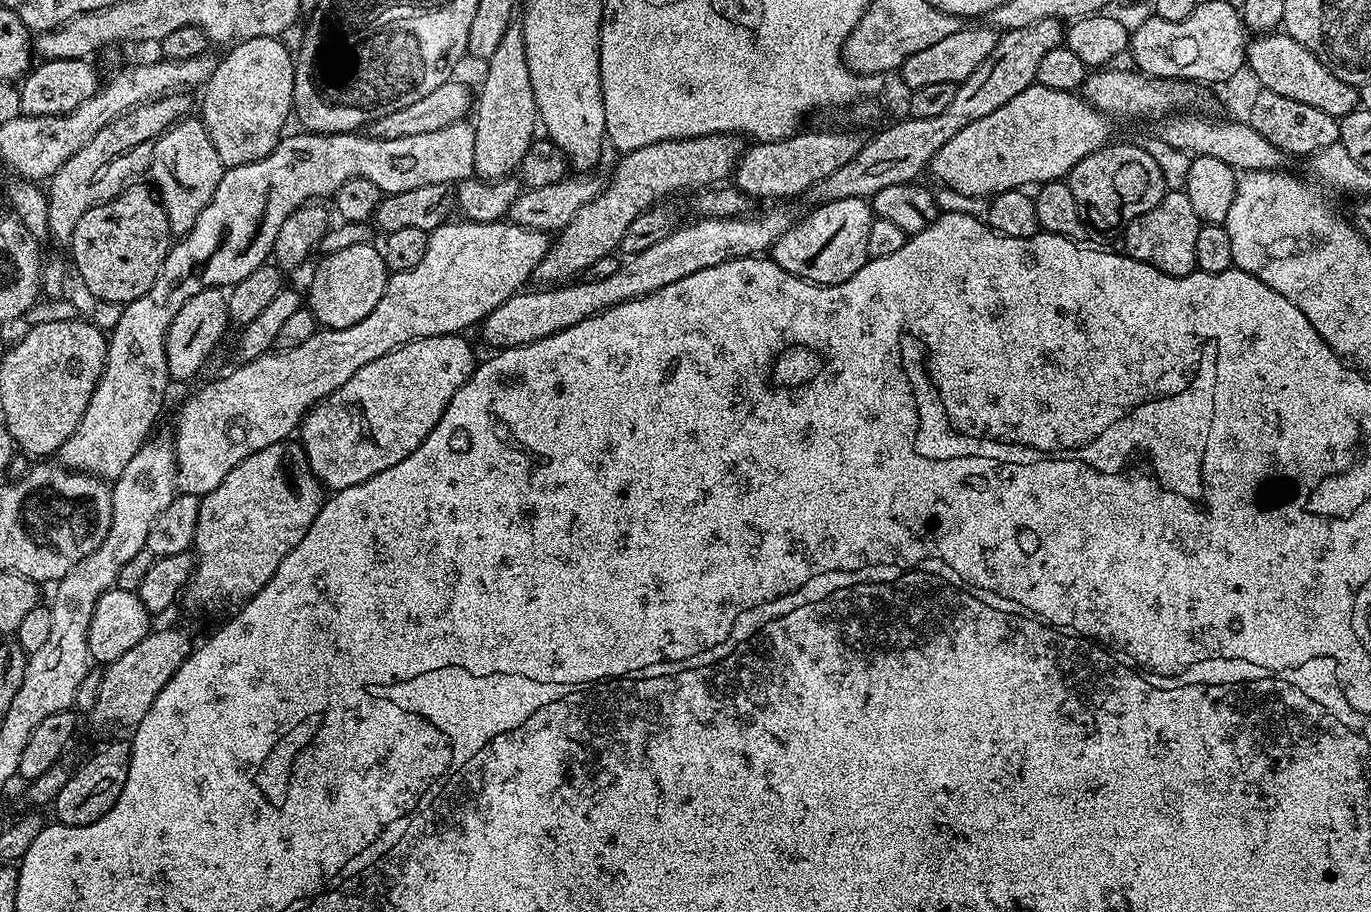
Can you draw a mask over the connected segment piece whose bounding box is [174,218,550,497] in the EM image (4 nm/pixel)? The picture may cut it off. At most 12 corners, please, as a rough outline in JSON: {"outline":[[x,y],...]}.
{"outline":[[453,219],[354,326],[204,384],[176,482],[206,495],[403,344],[463,333],[549,233]]}

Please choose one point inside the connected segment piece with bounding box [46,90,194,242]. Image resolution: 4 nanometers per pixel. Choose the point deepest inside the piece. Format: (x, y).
(103, 167)

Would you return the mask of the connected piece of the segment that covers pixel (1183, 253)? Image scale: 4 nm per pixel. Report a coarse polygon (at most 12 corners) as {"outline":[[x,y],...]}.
{"outline":[[1165,191],[1123,229],[1123,251],[1171,276],[1197,271],[1202,221]]}

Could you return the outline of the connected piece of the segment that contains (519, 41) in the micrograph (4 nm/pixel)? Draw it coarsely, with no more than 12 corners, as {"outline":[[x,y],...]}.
{"outline":[[523,27],[474,100],[474,173],[519,169],[538,132]]}

